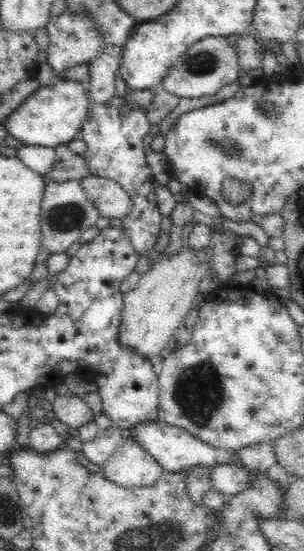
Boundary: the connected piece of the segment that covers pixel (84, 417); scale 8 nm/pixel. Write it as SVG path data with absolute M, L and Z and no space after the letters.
M76 394L57 395L52 400L55 417L58 418L58 421L68 425L69 428L79 428L95 419L94 412Z

